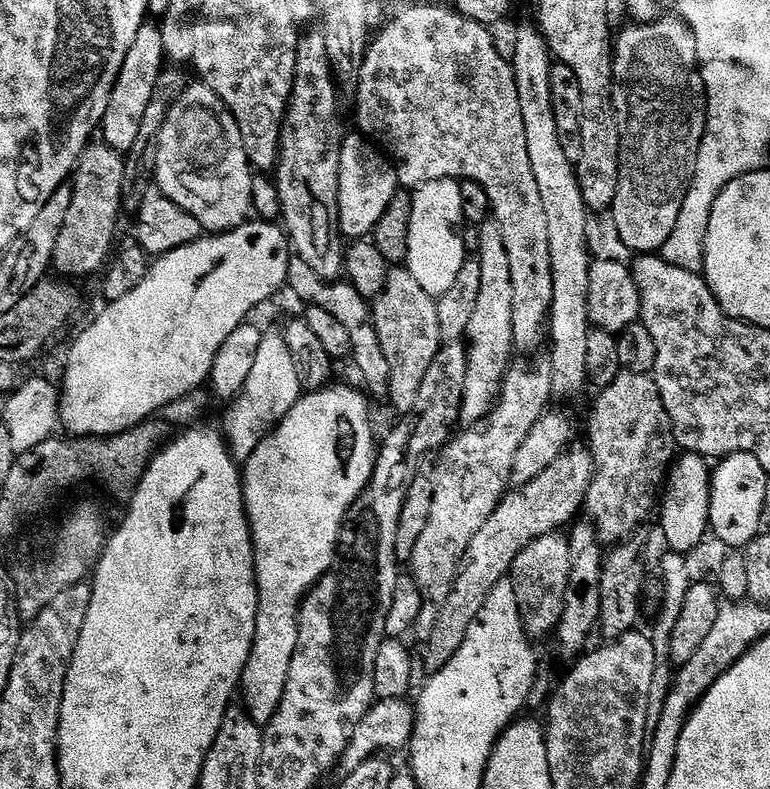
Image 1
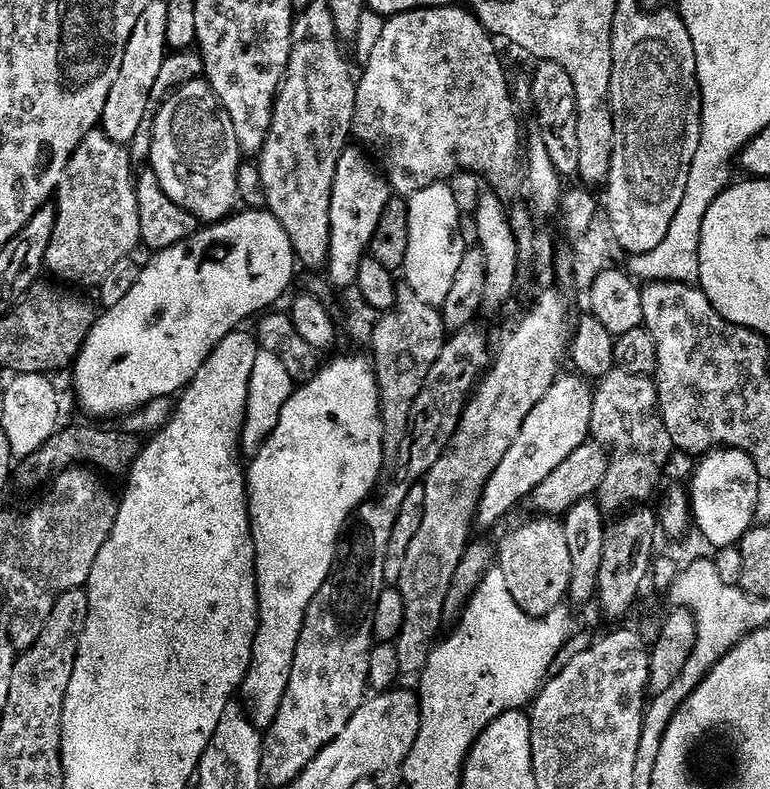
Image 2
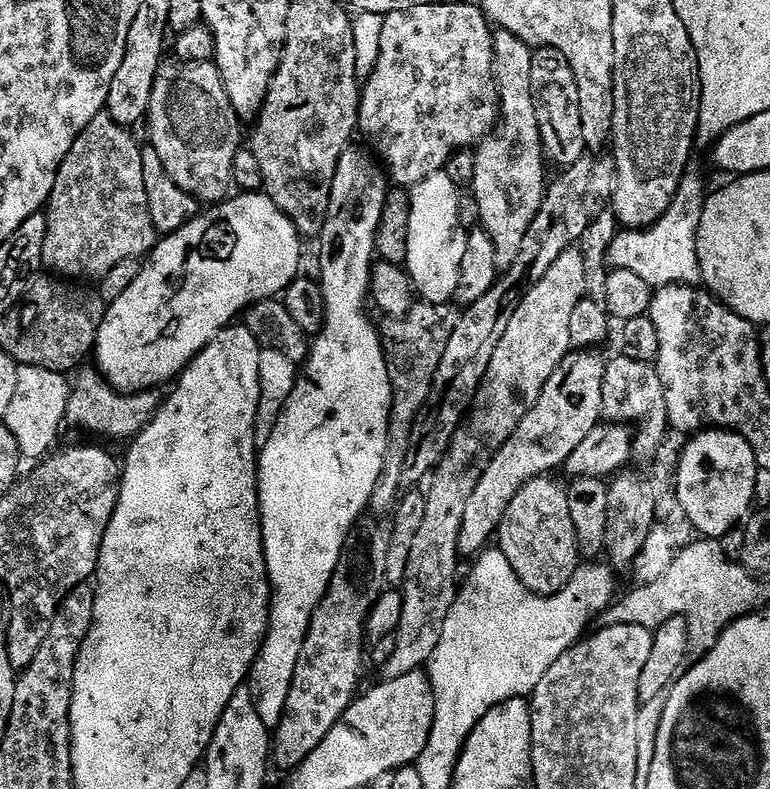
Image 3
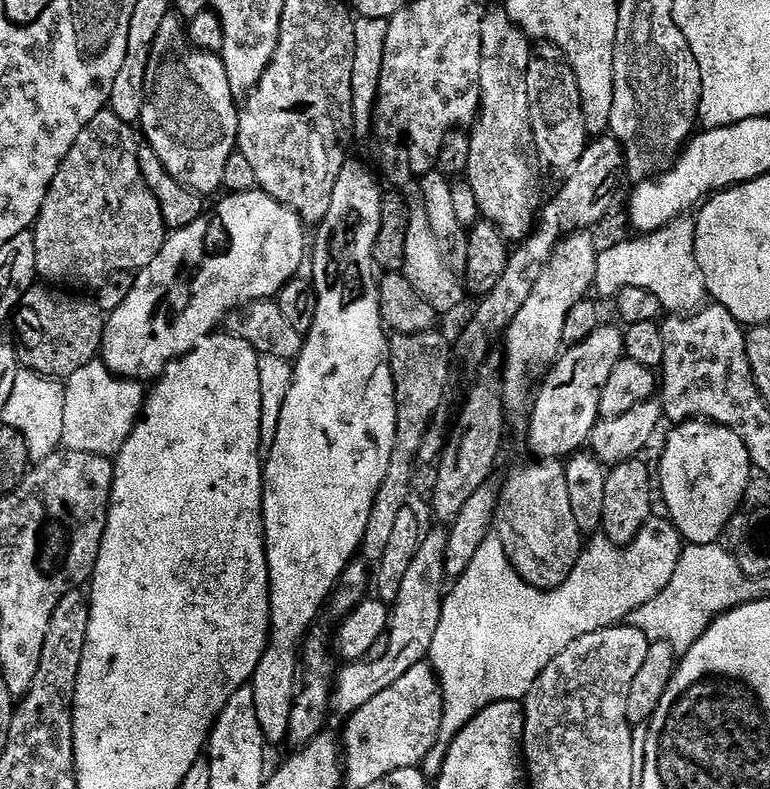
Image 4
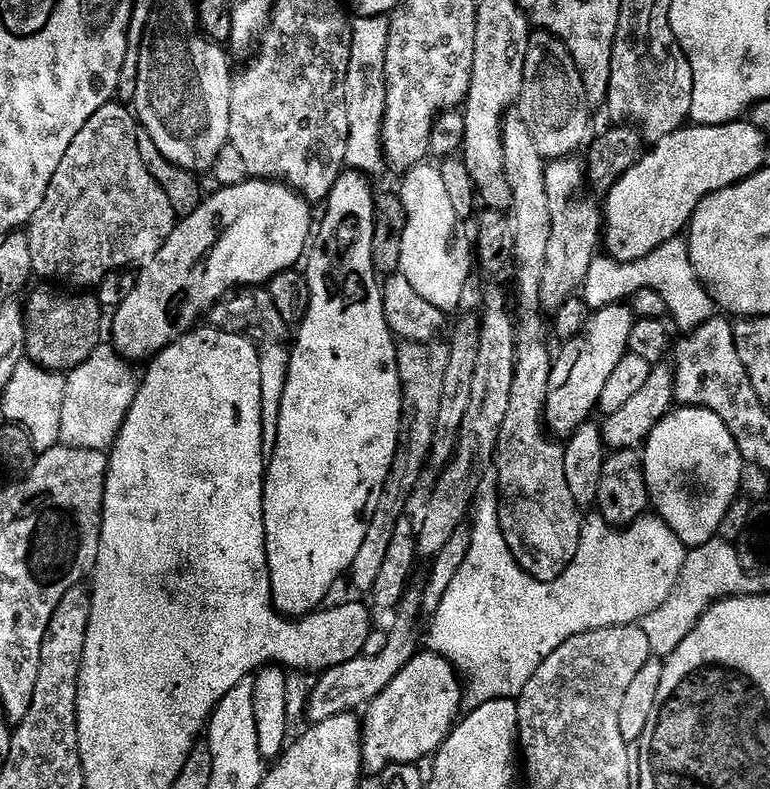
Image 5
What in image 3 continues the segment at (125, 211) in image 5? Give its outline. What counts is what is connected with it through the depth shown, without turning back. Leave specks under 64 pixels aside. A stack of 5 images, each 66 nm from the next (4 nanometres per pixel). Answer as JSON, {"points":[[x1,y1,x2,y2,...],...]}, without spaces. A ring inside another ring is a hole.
{"points":[[98,115,77,138,58,170,52,199,46,205,48,234,45,236,43,263,52,267,51,271,65,281,103,281,122,262,147,257,158,243,158,233,150,218,150,206,146,198,142,148,136,145,132,134,129,129,114,122,111,116]]}

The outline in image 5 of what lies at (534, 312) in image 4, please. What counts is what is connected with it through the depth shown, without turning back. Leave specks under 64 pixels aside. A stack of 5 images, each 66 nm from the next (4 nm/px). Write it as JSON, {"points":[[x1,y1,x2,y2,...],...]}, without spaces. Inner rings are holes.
{"points":[[565,158,550,160,544,165,544,181,546,182,546,198,550,198,550,243,546,245,546,270,542,270,540,283,540,302,545,309,555,310,573,299,583,289,584,279,590,270,590,262,594,262,598,249,602,244,602,208,591,200,591,195,584,196,586,192,586,164,580,158]]}

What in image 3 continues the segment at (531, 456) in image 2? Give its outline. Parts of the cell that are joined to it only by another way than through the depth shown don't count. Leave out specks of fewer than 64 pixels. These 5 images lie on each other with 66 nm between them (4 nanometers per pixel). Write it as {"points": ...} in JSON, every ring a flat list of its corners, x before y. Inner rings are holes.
{"points":[[576,350,560,363,516,433,495,453,496,461,481,471,462,520,461,557,475,558,489,547,491,540,488,539,497,535,502,518,519,491,532,480,552,474,555,468,563,469,570,454,582,446,586,434,601,423,606,360,596,355,600,354,592,350]]}

